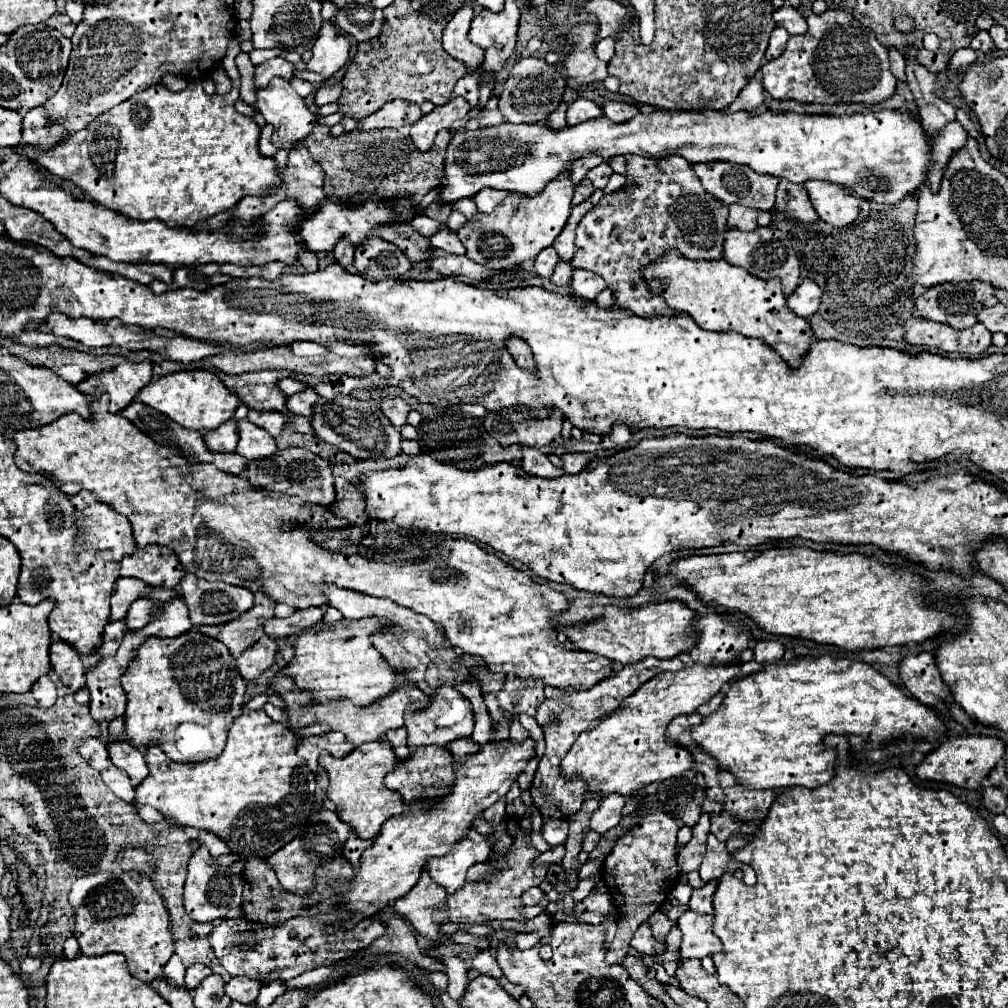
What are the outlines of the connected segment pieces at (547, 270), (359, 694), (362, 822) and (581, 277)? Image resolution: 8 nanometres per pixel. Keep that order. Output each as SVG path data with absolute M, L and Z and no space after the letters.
M548 247L548 249L542 249L536 257L536 263L534 263L534 271L540 275L540 277L546 277L550 279L552 277L552 271L554 271L554 265L560 261L558 253L554 247Z
M372 617L352 621L348 627L302 633L292 645L296 647L296 653L282 669L282 675L292 677L298 689L310 691L314 695L314 703L320 703L328 695L330 699L348 697L354 705L370 705L402 683L400 673L392 673L392 667L372 647L370 637L376 633L376 629L380 629L380 621Z
M384 741L362 745L344 759L336 759L330 755L320 757L320 765L330 779L328 799L338 807L338 817L344 819L344 823L352 823L352 829L360 839L374 839L386 819L406 813L406 803L400 801L400 793L384 787L384 777L386 773L394 771L396 763L398 759L390 749L390 743Z
M584 269L574 271L570 287L572 287L572 293L584 301L594 301L598 297L598 293L606 289L604 279L600 279L596 273L584 271Z

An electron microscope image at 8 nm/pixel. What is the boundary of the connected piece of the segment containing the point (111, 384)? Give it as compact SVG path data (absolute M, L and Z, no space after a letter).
M124 361L112 371L102 371L82 381L78 389L90 397L100 397L102 393L110 395L110 413L120 413L126 409L138 391L146 387L152 379L152 363L150 361Z

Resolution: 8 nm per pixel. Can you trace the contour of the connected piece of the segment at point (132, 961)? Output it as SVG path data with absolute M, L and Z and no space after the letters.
M134 871L122 873L86 895L84 903L76 909L74 937L78 939L82 953L88 957L106 953L126 955L130 973L146 983L164 975L164 965L174 953L164 899L146 875Z

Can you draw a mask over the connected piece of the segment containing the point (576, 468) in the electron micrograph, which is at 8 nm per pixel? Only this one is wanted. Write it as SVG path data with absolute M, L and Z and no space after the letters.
M566 453L566 455L562 455L564 471L576 475L576 473L580 473L592 459L596 459L594 453Z

